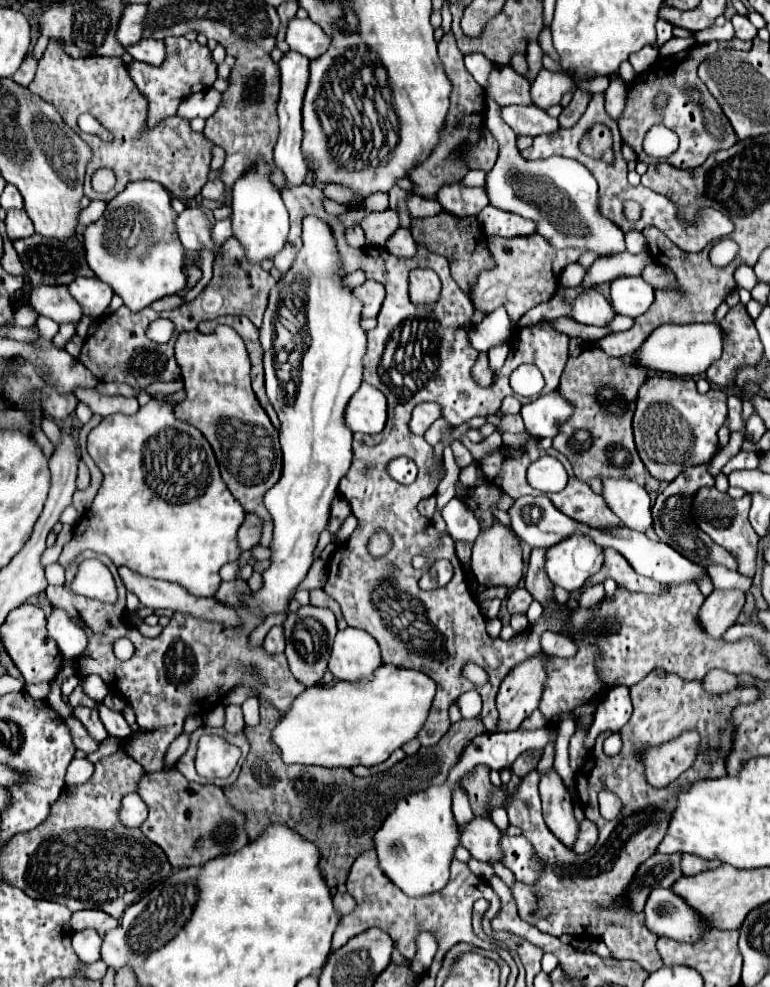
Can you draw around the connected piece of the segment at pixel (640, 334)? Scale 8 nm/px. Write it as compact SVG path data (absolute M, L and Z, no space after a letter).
M646 227L642 231L642 235L646 237L646 243L648 243L648 253L650 257L660 263L660 265L666 265L668 269L674 271L676 279L678 279L678 287L682 289L682 293L668 293L668 291L662 291L658 293L656 291L656 301L652 303L652 307L636 317L636 323L632 329L628 331L622 331L622 333L612 333L600 341L592 341L592 345L596 345L598 349L602 349L604 353L608 353L610 357L624 357L624 355L630 355L632 351L636 351L644 339L660 325L664 323L714 323L714 311L716 307L736 289L736 283L734 283L734 271L738 265L728 265L728 267L714 267L708 259L708 251L710 251L710 245L706 249L702 249L700 253L684 253L682 249L674 247L672 241L668 241L668 237L664 233L660 233L656 227Z

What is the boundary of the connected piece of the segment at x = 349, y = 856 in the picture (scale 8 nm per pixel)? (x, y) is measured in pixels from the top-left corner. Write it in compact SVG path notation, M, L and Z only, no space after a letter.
M260 701L260 725L246 727L244 733L250 741L250 753L242 765L238 779L226 789L226 797L234 809L246 815L246 831L254 841L272 823L290 827L294 833L314 843L320 851L320 871L330 887L336 887L348 879L348 869L356 857L368 849L374 849L372 837L382 821L392 813L398 799L424 791L430 785L442 785L448 771L460 759L466 743L484 733L484 723L480 717L462 719L452 723L448 733L434 747L420 747L420 751L404 761L396 763L392 769L370 775L356 777L350 769L320 769L316 765L284 765L280 751L272 745L272 729L280 723L280 711L268 703Z

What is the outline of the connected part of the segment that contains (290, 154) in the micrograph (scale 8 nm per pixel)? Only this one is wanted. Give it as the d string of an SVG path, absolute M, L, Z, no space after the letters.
M288 51L280 65L280 73L282 73L282 91L280 91L280 101L278 101L278 117L280 117L280 137L278 143L274 147L274 163L278 169L282 169L284 179L286 179L286 187L298 187L304 185L306 175L308 175L308 167L304 163L302 151L300 151L300 143L302 143L302 101L304 101L304 91L308 85L308 57L296 53L296 51Z

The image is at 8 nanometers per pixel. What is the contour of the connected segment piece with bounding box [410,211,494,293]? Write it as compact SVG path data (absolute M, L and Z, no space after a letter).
M448 211L438 213L436 217L428 217L428 219L412 219L410 223L410 231L412 237L426 245L430 251L448 257L450 261L450 271L452 271L452 279L460 285L460 289L464 289L466 293L470 293L470 285L476 281L478 273L482 269L492 269L494 261L492 255L486 247L486 235L476 219L476 215L472 217L454 217Z

